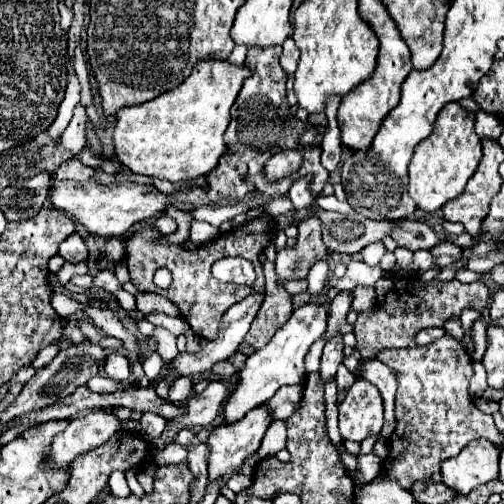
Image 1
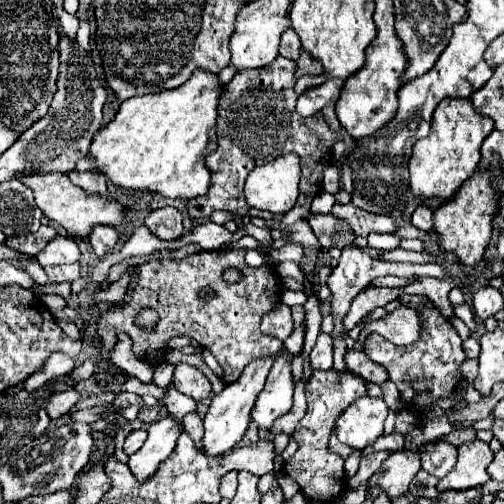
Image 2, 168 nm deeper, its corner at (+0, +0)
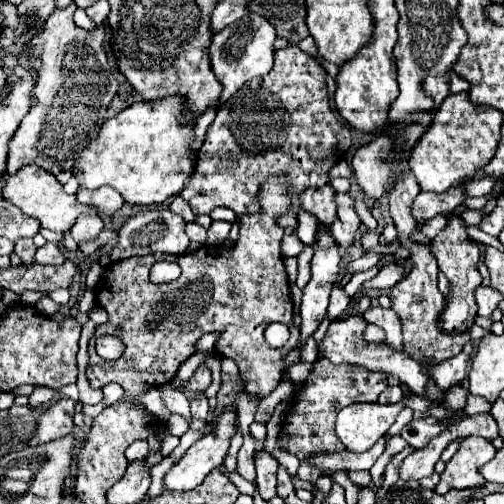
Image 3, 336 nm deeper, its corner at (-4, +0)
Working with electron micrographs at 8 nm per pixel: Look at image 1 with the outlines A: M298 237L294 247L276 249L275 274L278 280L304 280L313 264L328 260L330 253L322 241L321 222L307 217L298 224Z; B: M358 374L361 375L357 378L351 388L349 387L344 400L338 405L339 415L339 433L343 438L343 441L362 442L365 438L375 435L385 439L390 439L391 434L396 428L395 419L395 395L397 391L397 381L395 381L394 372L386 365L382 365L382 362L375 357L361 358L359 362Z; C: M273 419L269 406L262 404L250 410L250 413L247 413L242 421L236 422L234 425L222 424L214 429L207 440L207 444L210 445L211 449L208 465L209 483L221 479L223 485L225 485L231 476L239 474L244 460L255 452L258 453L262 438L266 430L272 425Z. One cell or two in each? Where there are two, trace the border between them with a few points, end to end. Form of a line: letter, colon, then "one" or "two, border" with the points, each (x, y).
A: one
B: two, border (360, 377), (369, 381), (381, 396), (384, 413), (379, 434)
C: one

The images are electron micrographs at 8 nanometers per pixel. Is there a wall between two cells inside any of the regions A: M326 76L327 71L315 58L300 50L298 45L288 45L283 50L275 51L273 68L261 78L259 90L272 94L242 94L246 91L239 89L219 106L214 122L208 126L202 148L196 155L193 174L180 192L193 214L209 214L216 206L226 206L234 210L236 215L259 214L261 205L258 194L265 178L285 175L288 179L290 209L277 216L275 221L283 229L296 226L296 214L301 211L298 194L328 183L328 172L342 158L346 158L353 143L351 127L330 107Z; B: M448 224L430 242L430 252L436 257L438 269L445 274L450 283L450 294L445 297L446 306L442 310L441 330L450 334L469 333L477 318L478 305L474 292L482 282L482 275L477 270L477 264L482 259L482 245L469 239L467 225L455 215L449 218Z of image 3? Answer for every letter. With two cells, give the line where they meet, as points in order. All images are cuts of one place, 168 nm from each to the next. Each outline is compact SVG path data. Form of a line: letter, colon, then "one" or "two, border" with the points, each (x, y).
A: one
B: one

